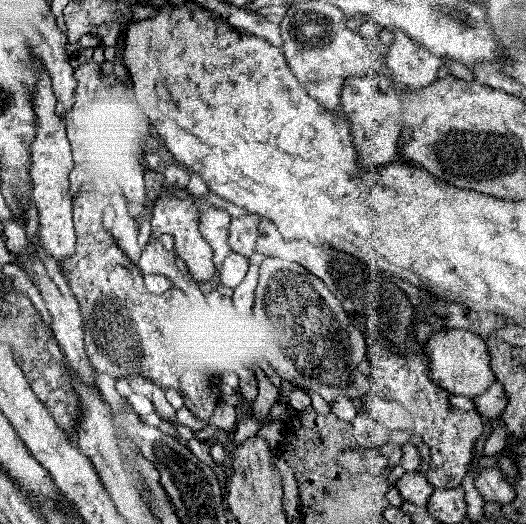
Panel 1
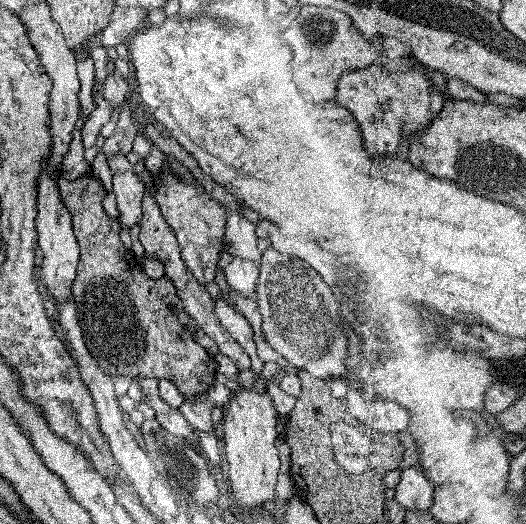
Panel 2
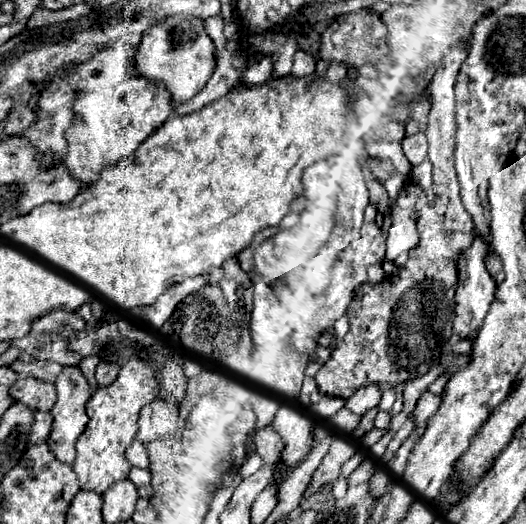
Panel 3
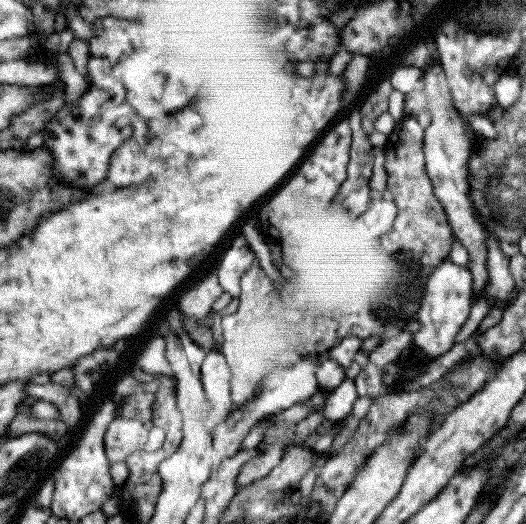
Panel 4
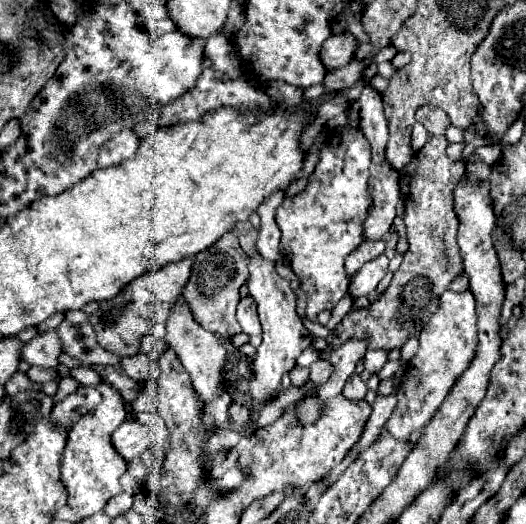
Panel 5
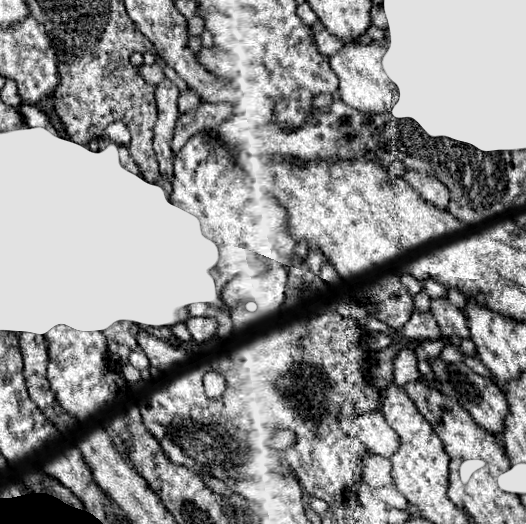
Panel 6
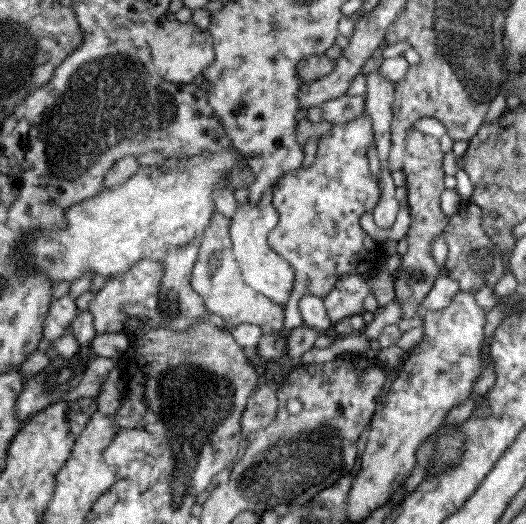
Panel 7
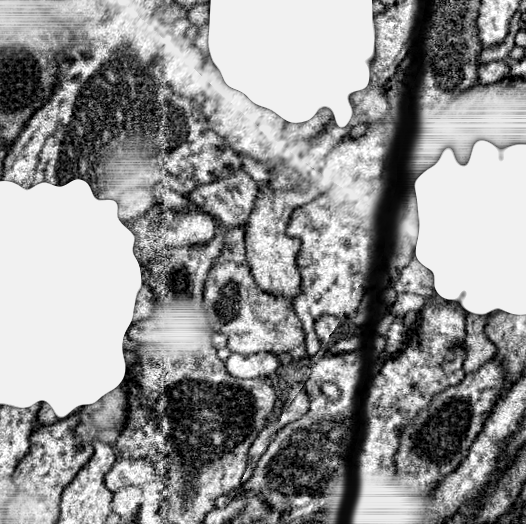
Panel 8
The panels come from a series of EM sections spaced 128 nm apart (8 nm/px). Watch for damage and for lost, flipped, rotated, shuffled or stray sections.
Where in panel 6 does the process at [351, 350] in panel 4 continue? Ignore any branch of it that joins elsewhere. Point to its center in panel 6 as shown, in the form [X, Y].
[136, 358]

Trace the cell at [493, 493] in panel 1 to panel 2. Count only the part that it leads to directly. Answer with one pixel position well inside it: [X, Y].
[487, 460]

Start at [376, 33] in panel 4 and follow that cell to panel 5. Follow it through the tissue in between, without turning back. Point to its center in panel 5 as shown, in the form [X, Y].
[340, 50]

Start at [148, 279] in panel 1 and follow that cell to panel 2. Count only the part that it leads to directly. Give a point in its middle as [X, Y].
[152, 270]

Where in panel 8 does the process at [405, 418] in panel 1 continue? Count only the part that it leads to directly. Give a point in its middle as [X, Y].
[127, 473]

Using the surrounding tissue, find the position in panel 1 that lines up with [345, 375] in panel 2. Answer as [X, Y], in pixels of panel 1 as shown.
[349, 383]

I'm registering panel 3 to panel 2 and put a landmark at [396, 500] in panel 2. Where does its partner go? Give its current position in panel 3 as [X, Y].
[143, 499]

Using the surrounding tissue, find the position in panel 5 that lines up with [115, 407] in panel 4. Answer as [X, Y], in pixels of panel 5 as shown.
[131, 405]

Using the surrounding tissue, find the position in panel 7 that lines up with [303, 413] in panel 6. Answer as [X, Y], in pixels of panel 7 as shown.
[199, 429]

